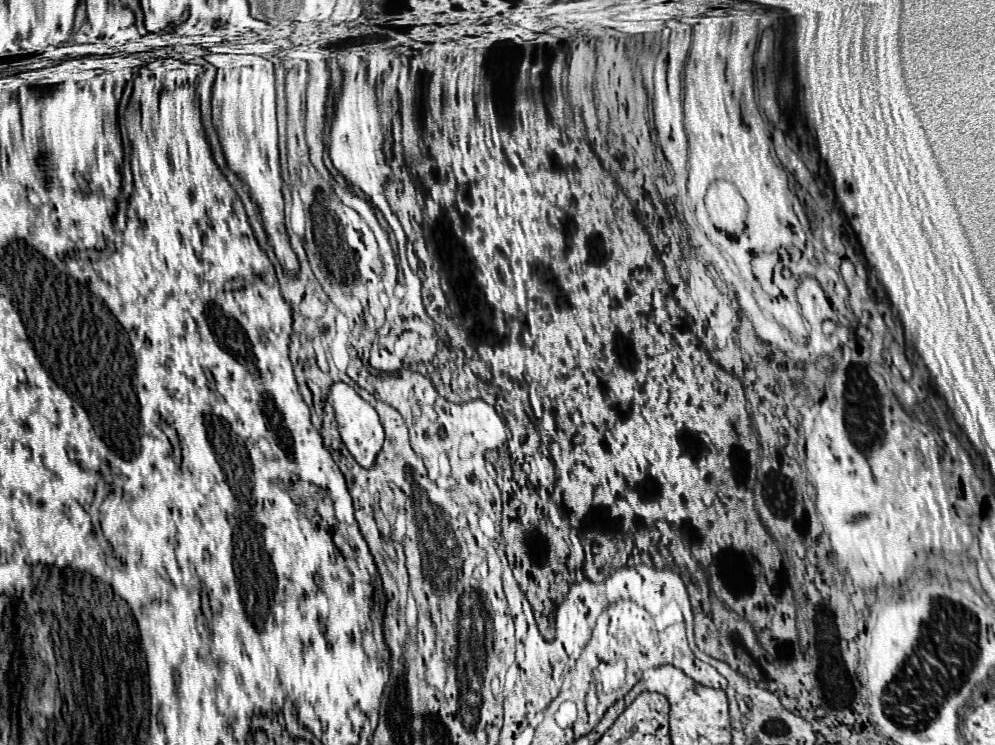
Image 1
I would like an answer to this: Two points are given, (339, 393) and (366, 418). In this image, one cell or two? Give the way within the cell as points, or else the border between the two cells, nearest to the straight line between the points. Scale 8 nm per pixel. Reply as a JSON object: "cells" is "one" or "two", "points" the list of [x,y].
{"cells":"one","points":[[350,411]]}

